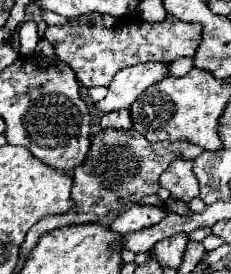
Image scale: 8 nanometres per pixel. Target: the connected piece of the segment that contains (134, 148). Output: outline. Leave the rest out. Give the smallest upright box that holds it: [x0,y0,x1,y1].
[21,128,203,258]

